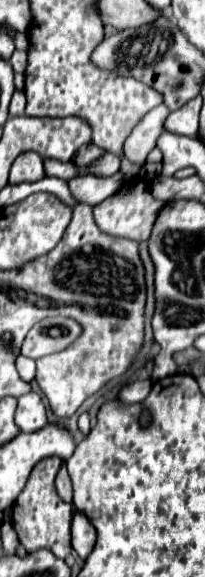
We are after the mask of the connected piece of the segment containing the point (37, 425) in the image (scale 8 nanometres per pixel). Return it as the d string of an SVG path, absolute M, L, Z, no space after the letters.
M26 393L18 399L18 411L16 411L16 425L20 425L22 431L38 431L46 425L46 407L36 393Z

